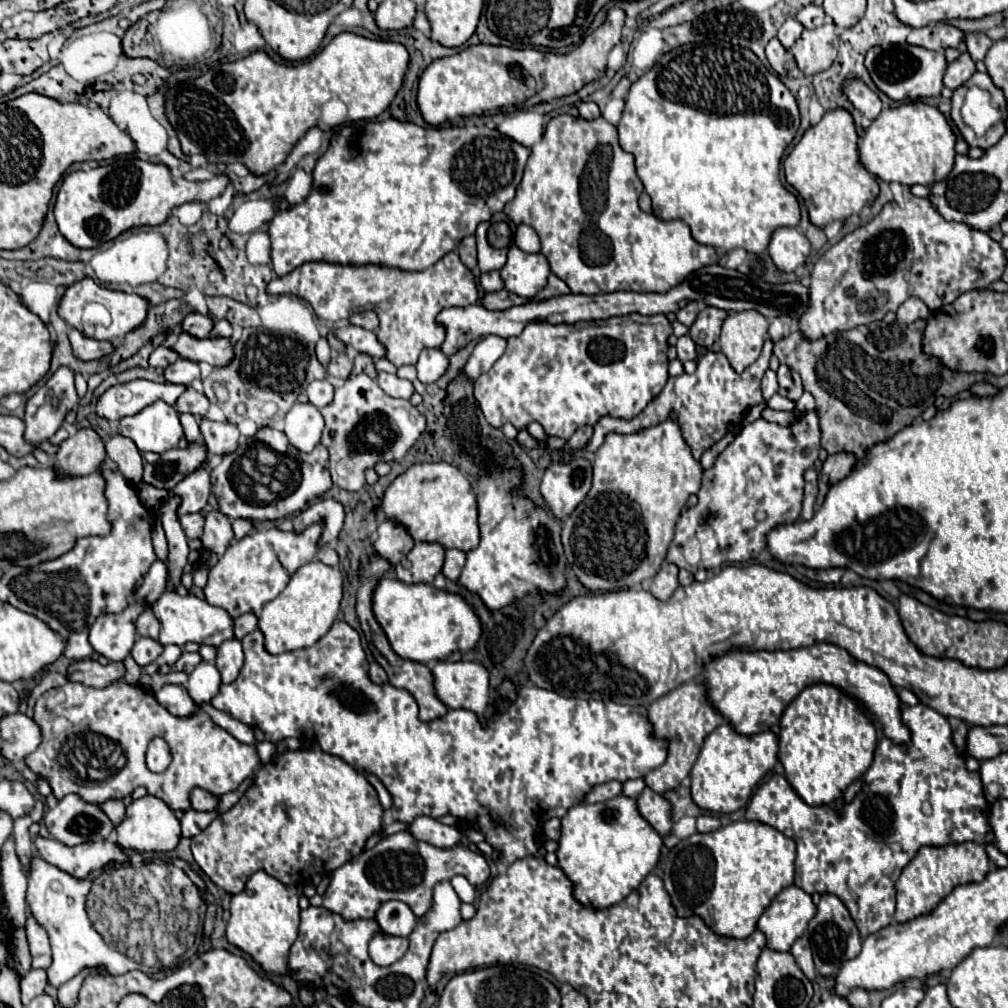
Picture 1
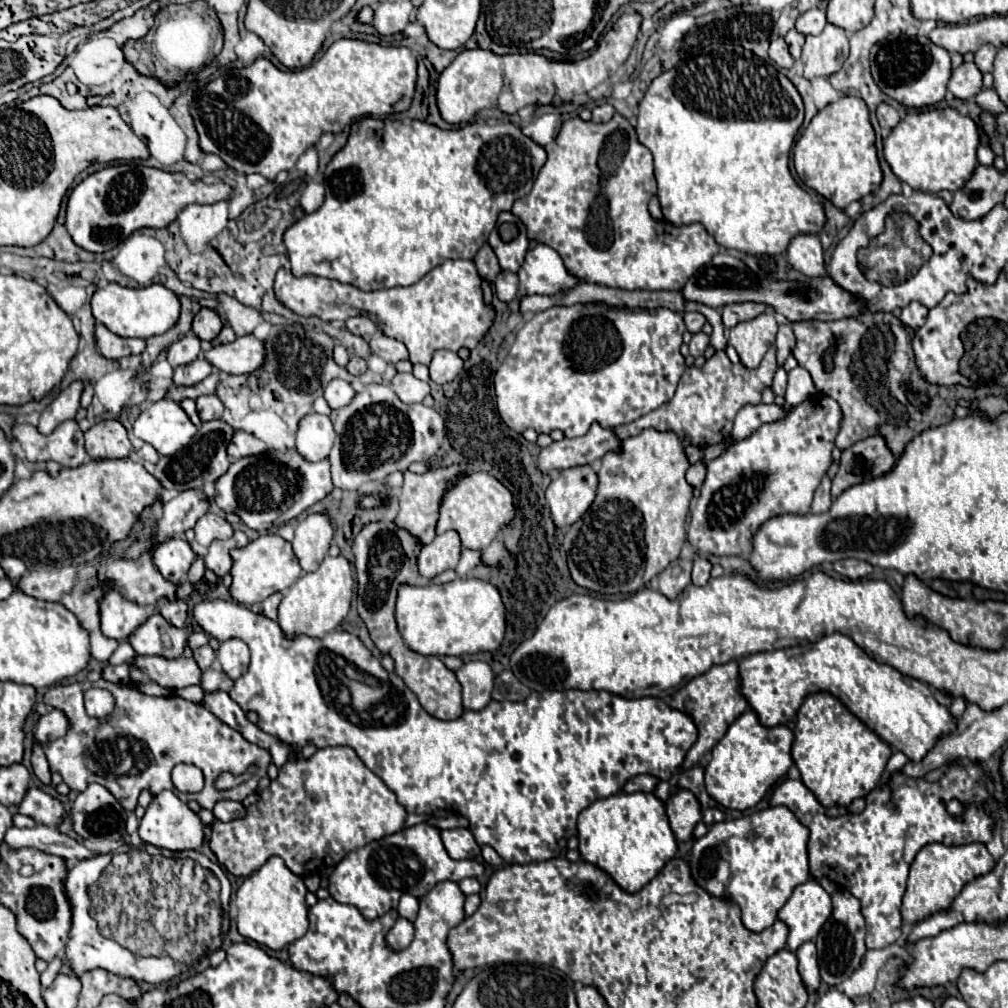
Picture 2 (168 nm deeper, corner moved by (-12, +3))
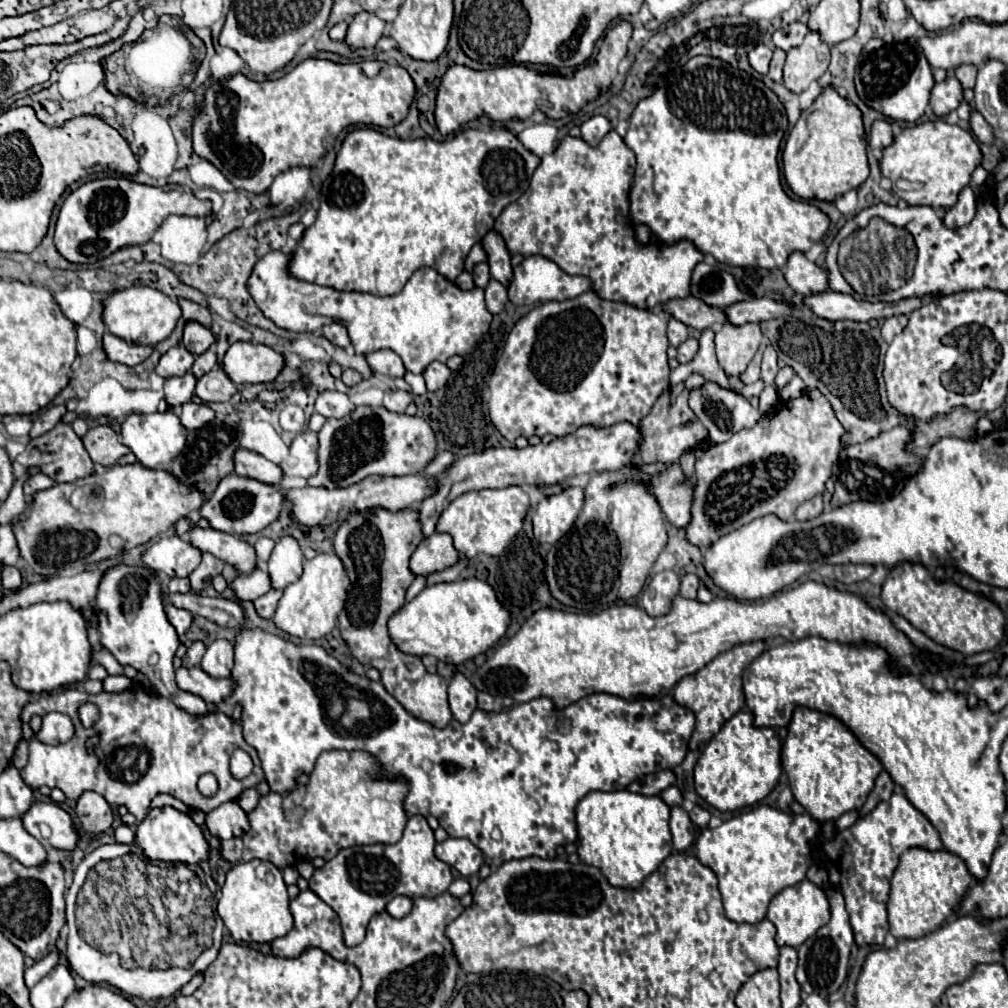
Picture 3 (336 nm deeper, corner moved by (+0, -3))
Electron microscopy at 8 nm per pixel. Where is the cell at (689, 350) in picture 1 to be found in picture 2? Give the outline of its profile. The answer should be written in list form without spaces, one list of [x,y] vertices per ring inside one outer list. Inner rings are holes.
[[[703,332],[693,334],[693,338],[691,338],[691,342],[689,342],[691,356],[693,356],[693,358],[703,356],[703,352],[707,350],[707,346],[709,346],[709,336],[707,336],[707,334],[703,334]]]

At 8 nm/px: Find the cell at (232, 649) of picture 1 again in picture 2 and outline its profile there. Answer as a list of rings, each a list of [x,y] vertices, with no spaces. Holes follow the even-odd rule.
[[[235,638],[225,640],[225,642],[221,642],[217,658],[219,658],[219,664],[221,664],[223,672],[231,680],[237,680],[249,668],[249,646],[241,640],[235,640]]]

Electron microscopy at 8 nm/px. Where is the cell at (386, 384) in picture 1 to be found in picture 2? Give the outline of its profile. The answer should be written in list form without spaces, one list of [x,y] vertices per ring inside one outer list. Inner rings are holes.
[[[395,374],[391,386],[403,402],[421,402],[429,394],[429,384],[417,380],[413,374]]]

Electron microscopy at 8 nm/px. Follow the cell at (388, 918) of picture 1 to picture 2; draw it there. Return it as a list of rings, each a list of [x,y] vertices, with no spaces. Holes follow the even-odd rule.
[[[403,894],[401,900],[399,900],[399,906],[397,906],[399,916],[413,922],[413,918],[417,918],[417,910],[419,910],[419,900],[415,896],[411,896],[411,894]]]

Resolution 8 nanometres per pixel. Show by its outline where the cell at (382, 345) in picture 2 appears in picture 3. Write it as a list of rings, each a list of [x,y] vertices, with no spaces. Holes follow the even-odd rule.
[[[377,350],[377,352],[371,352],[367,356],[367,362],[371,366],[373,372],[379,372],[383,376],[391,376],[391,378],[403,378],[405,376],[405,366],[403,366],[403,360],[393,352],[393,350]]]

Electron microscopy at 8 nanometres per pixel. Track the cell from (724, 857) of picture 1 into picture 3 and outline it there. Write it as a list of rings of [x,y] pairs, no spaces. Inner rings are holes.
[[[755,806],[749,812],[725,820],[719,828],[707,828],[697,838],[697,858],[701,864],[709,866],[719,878],[719,892],[723,896],[725,916],[733,922],[757,924],[765,918],[769,902],[783,888],[805,880],[807,868],[811,864],[811,842],[819,832],[819,824],[809,814],[783,812],[773,806]]]

